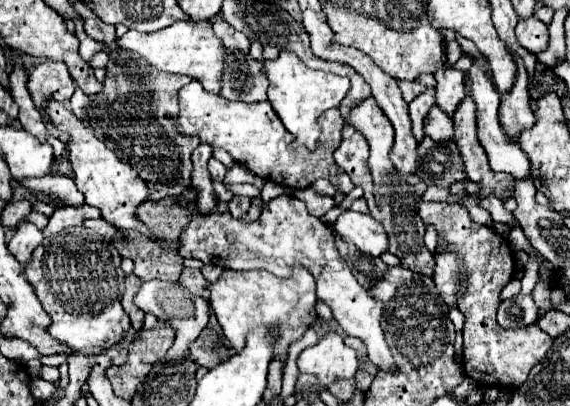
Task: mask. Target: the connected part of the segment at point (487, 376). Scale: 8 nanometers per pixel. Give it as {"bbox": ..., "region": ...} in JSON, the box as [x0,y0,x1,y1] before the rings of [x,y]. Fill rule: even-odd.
{"bbox":[418,201,552,389],"region":[[[420,201],[418,215],[426,227],[436,227],[440,249],[454,249],[456,257],[462,259],[466,267],[468,287],[466,293],[458,299],[458,309],[464,313],[464,373],[478,385],[518,389],[526,381],[530,369],[550,349],[552,337],[544,333],[537,323],[510,331],[500,329],[496,323],[500,291],[514,275],[514,255],[510,243],[492,227],[474,223],[468,209],[460,203]]]}

